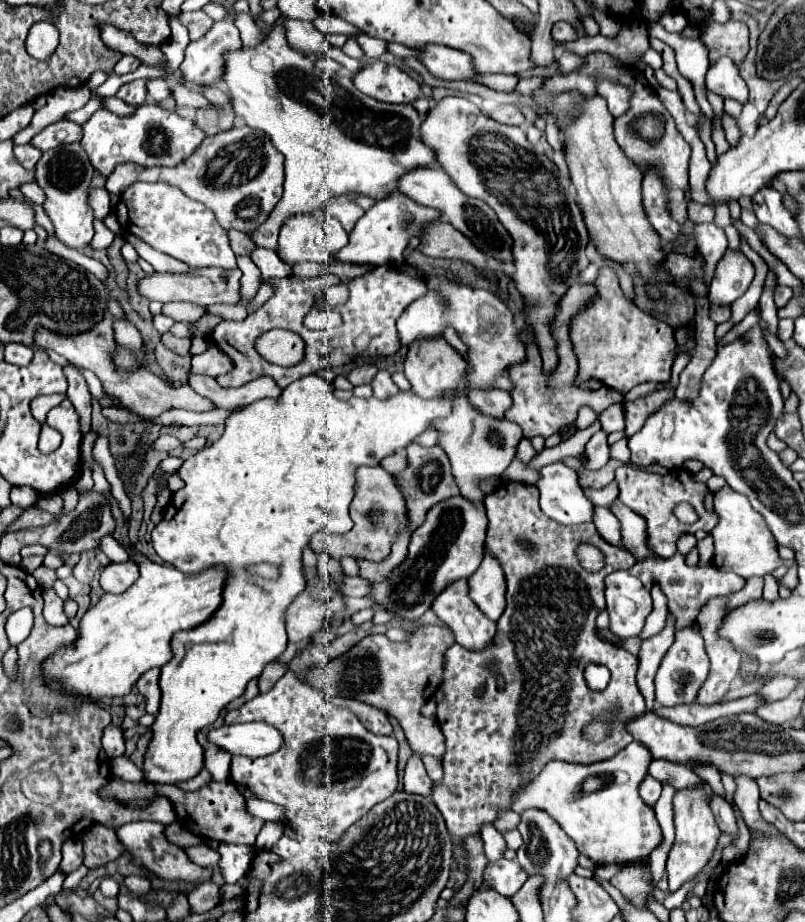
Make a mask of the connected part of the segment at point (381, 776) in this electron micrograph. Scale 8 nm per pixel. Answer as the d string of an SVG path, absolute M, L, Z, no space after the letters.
M286 671L280 681L266 693L258 693L254 699L246 701L240 709L228 711L226 723L246 723L246 721L270 721L284 735L284 747L278 753L250 759L244 755L234 755L230 765L232 781L252 789L260 799L282 803L286 807L286 823L296 831L310 827L318 837L328 841L338 841L340 835L358 819L362 819L376 803L388 799L396 791L398 773L399 744L394 737L378 737L370 733L348 709L334 707L322 693L314 687L302 683L296 673Z

